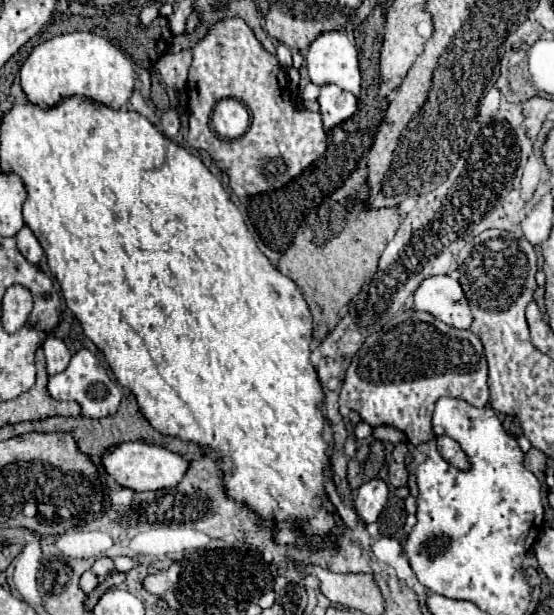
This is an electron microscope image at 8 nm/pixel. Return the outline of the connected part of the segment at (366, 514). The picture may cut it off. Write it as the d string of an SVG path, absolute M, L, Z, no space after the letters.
M370 480L358 488L358 496L354 500L354 508L358 516L366 522L372 524L378 520L382 508L386 506L388 500L388 486L382 480Z

